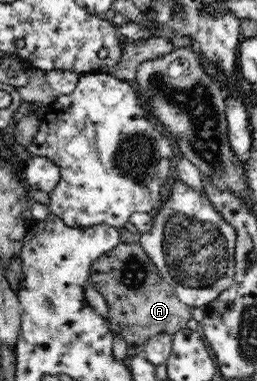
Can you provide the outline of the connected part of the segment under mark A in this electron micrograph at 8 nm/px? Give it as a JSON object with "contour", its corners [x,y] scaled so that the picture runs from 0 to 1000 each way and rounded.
{"contour":[[[533,633],[471,635],[455,648],[412,659],[354,693],[346,717],[358,753],[393,769],[424,806],[428,866],[471,874],[479,864],[479,879],[502,900],[502,934],[525,937],[556,927],[556,900],[576,895],[572,885],[599,885],[626,871],[689,874],[708,861],[728,861],[732,843],[747,837],[751,811],[696,790],[677,761],[630,732],[611,698]]]}

